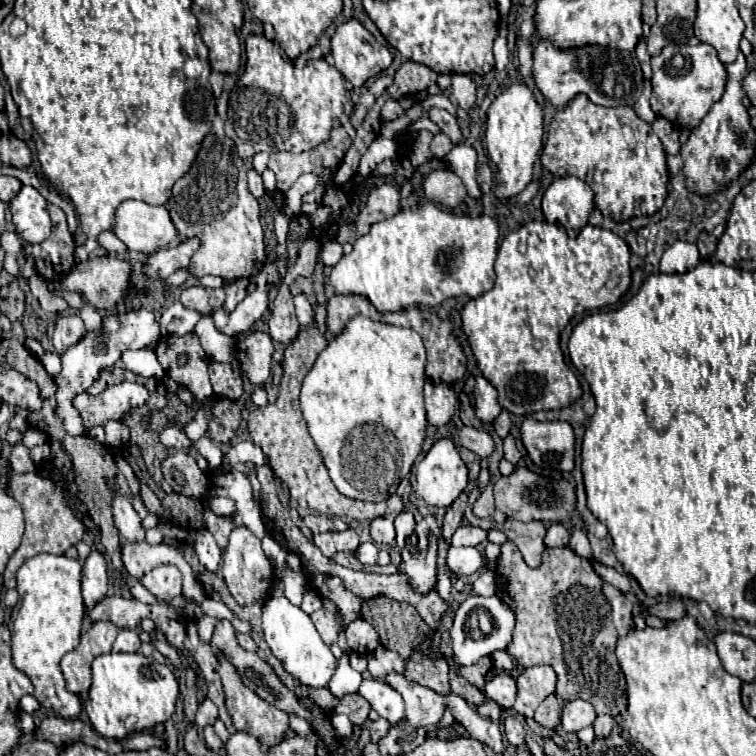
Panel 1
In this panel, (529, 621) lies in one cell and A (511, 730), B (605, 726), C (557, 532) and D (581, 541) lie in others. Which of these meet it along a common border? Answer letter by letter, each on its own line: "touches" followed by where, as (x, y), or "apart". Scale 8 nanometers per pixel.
A: apart
B: touches (608, 714)
C: touches (557, 546)
D: touches (579, 553)

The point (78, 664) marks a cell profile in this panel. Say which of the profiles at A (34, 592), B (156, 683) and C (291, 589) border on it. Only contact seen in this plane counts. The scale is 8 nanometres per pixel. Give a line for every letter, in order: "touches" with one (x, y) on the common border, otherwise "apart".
A: touches (63, 674)
B: touches (91, 672)
C: apart

